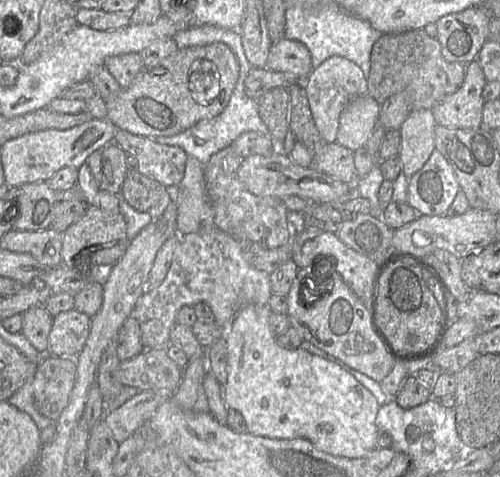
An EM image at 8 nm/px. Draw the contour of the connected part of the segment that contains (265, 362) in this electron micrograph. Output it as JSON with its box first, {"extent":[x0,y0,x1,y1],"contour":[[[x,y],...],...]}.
{"extent":[222,305,379,459],"contour":[[[247,305],[241,308],[233,317],[228,326],[222,328],[222,335],[227,345],[227,380],[222,385],[224,401],[228,408],[235,409],[243,416],[248,433],[272,439],[297,439],[303,438],[309,441],[313,447],[321,452],[348,459],[363,459],[378,447],[379,431],[375,419],[379,410],[376,398],[363,387],[351,374],[340,366],[313,355],[301,348],[285,349],[276,343],[276,336],[271,332],[268,323],[267,306]]]}

